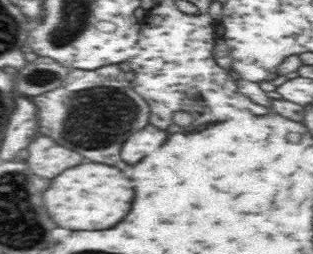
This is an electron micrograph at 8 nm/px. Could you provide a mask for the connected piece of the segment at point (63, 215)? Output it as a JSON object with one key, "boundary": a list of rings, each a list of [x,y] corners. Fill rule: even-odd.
{"boundary":[[[83,163],[59,173],[42,197],[49,217],[59,227],[67,227],[73,231],[83,229],[91,231],[91,229],[109,229],[129,213],[133,201],[133,187],[129,179],[115,167],[103,163]]]}

